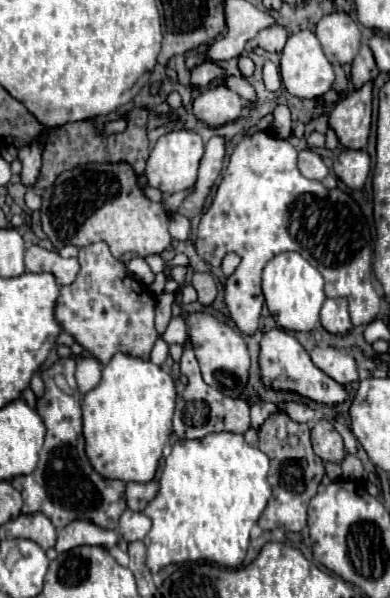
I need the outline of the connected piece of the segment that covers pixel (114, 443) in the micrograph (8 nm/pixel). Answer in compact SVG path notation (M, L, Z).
M116 354L104 366L100 384L84 396L82 404L86 454L94 470L122 482L150 482L172 432L174 408L176 386L168 372L150 360Z

